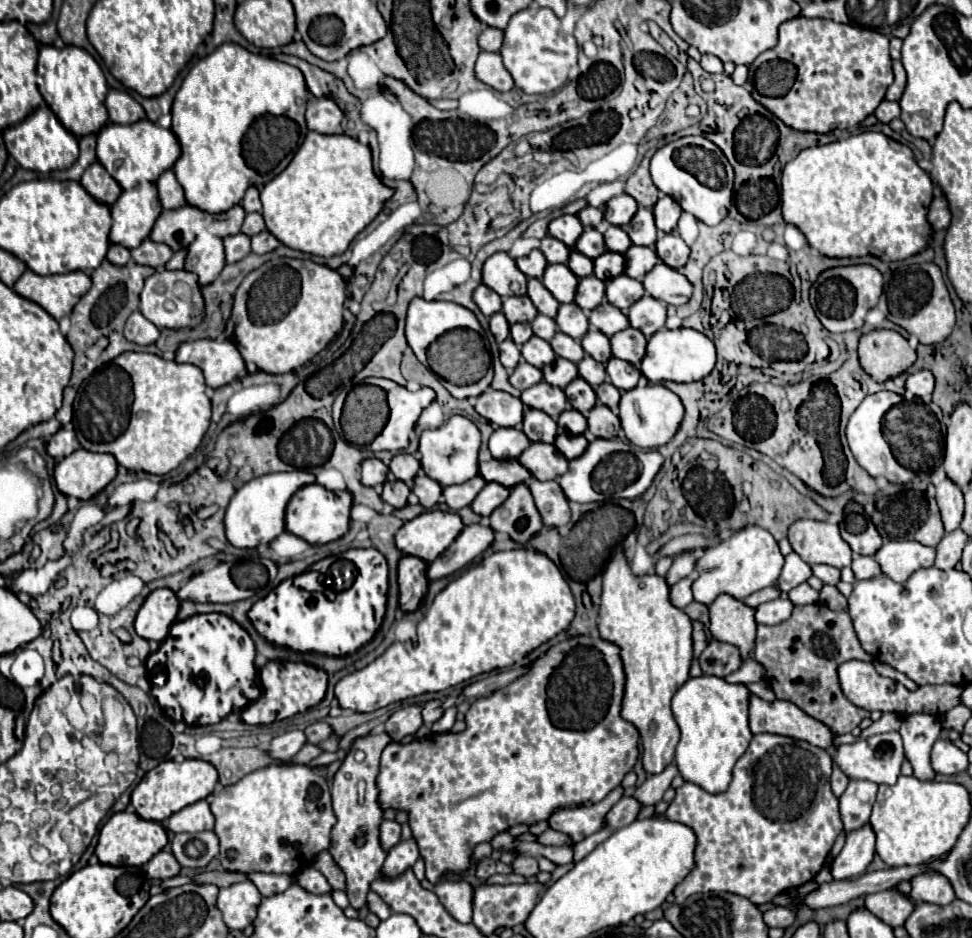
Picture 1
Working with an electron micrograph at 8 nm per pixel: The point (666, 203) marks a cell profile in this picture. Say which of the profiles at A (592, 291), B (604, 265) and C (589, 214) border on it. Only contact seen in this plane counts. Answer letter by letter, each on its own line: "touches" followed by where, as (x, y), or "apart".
A: apart
B: apart
C: apart

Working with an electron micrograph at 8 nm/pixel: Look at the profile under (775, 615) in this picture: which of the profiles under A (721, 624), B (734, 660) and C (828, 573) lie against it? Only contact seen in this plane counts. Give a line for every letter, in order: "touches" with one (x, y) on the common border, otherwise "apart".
A: touches (754, 617)
B: apart
C: apart

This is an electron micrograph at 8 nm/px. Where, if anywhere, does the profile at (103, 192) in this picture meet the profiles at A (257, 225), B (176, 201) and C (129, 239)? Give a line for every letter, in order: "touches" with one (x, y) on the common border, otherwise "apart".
A: apart
B: apart
C: touches (116, 198)

